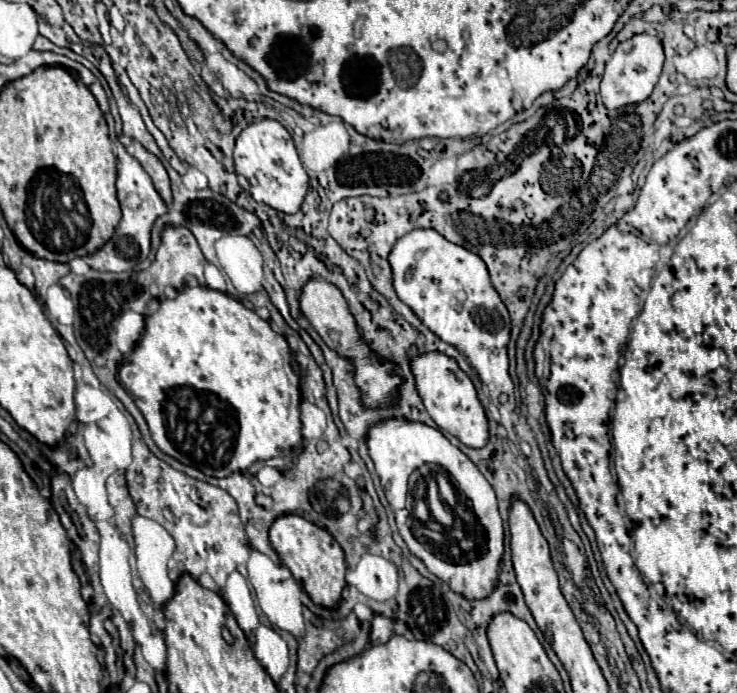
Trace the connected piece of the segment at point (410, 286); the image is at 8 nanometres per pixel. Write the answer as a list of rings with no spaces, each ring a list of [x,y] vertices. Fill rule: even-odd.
[[[434,229],[410,231],[398,239],[388,259],[392,265],[394,289],[398,297],[420,317],[420,321],[430,331],[468,357],[470,365],[478,371],[482,383],[488,387],[492,401],[498,403],[502,415],[500,423],[508,431],[508,437],[518,443],[512,425],[516,397],[514,383],[508,373],[506,353],[506,345],[510,341],[510,315],[490,283],[486,263],[476,253],[446,241]]]

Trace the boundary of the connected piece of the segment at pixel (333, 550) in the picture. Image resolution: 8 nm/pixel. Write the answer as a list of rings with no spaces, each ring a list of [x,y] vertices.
[[[300,515],[278,517],[270,527],[270,543],[278,553],[280,561],[292,571],[292,577],[304,587],[308,597],[328,609],[336,609],[342,599],[342,589],[346,587],[346,561],[342,547],[330,537],[330,533]]]

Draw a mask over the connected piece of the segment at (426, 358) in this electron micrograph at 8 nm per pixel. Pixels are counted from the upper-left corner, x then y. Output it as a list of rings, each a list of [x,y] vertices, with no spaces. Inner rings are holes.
[[[426,351],[426,353],[412,353],[410,355],[410,369],[416,379],[416,391],[442,431],[458,437],[468,447],[482,447],[488,441],[488,421],[484,407],[478,399],[474,383],[470,377],[460,369],[456,359],[444,355],[442,351]]]

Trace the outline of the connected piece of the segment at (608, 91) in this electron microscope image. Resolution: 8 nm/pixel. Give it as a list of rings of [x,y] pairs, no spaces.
[[[642,33],[642,35],[634,35],[628,41],[620,43],[614,55],[610,57],[610,61],[606,63],[606,69],[602,75],[600,95],[602,95],[604,105],[608,109],[618,109],[624,105],[636,105],[636,103],[646,101],[654,85],[658,83],[662,63],[664,63],[664,51],[662,51],[662,43],[658,35]]]

